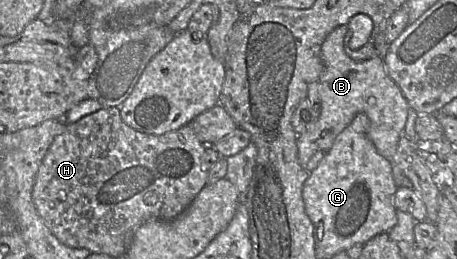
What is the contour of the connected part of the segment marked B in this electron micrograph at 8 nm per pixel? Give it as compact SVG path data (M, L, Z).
M338 26L322 43L321 58L324 67L318 79L321 109L316 123L297 136L298 161L300 165L305 166L315 152L327 152L355 115L364 113L369 119L366 135L377 152L391 163L394 182L397 187L401 187L406 176L394 162L394 155L398 141L404 134L409 105L398 85L388 75L382 57L354 61L346 54L343 41L346 31L347 26Z

